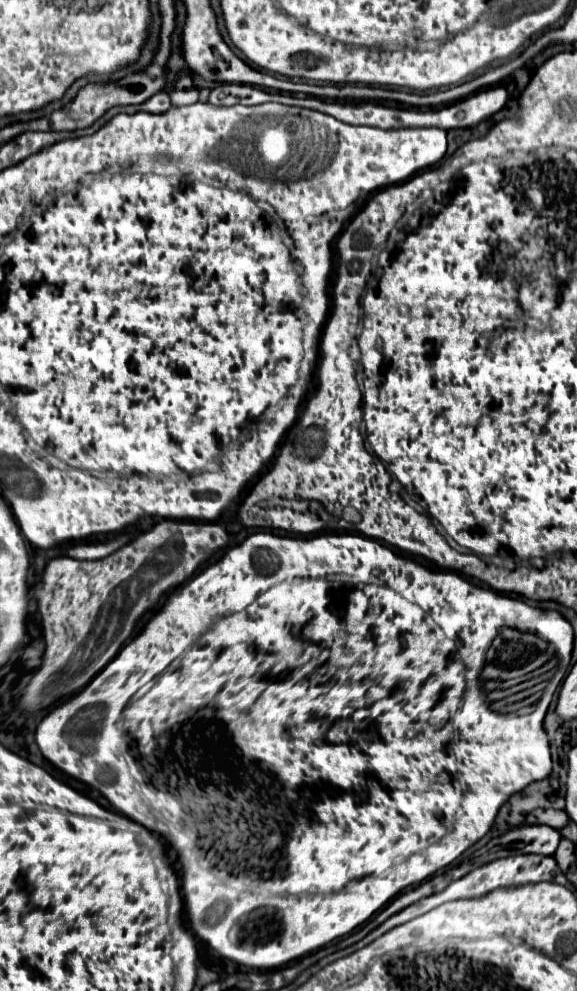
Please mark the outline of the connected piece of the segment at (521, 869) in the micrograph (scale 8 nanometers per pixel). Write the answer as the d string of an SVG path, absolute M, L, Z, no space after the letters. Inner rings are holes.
M510 856L510 858L500 858L500 860L494 860L482 868L476 868L470 872L470 876L464 876L460 882L452 882L446 890L434 894L434 896L428 896L412 906L408 906L406 910L398 912L396 916L392 916L390 920L386 920L380 928L376 928L368 938L366 942L386 934L388 930L396 928L396 926L402 926L406 922L410 922L412 918L418 918L430 910L434 910L436 906L444 904L444 902L450 902L450 900L460 900L460 898L480 898L480 896L486 896L490 894L492 890L498 890L498 888L512 888L512 886L524 886L524 884L536 884L536 882L552 882L556 876L556 860L552 856Z

